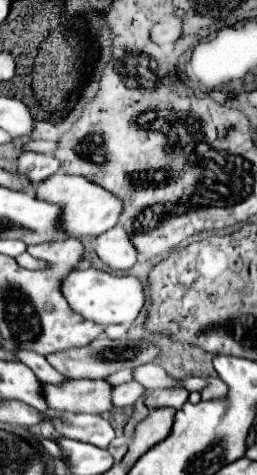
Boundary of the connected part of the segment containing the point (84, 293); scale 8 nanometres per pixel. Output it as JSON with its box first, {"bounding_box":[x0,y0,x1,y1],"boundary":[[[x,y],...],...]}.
{"bounding_box":[61,269,145,325],"boundary":[[[75,269],[61,279],[61,293],[69,307],[83,319],[99,325],[131,325],[145,303],[145,283],[137,277],[117,277],[97,269]]]}

